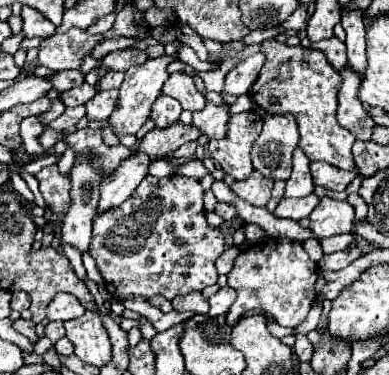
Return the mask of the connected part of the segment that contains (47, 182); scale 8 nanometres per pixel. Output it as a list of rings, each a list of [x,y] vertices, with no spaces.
[[[56,164],[42,168],[36,174],[36,180],[40,182],[40,192],[44,196],[44,202],[48,210],[62,220],[66,216],[66,208],[70,208],[70,172],[62,174]]]

